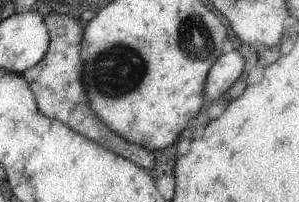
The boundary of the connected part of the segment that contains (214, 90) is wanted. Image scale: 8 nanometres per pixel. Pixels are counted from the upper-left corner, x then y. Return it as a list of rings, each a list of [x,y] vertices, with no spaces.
[[[223,52],[220,59],[213,64],[213,72],[210,71],[205,80],[205,99],[216,101],[228,92],[243,73],[245,63],[239,52]]]

